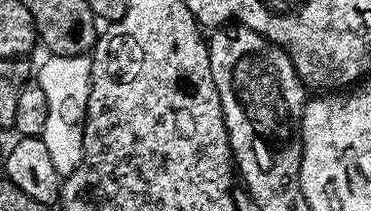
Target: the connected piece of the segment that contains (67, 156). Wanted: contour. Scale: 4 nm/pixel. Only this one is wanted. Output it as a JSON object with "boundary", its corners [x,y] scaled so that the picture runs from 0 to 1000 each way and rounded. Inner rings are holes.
{"boundary":[[[156,256],[124,270],[111,336],[97,336],[97,403],[116,417],[116,455],[127,455],[127,607],[116,607],[111,654],[127,682],[127,720],[148,777],[148,815],[170,834],[202,815],[218,773],[224,720],[224,626],[229,621],[229,536],[235,474],[245,436],[245,303],[248,270],[216,256],[213,265],[159,265]]]}

